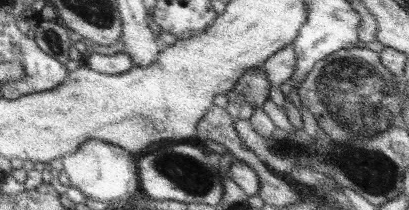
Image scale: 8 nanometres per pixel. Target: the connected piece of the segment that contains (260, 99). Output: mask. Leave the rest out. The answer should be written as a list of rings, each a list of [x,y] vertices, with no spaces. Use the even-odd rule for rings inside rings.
[[[259,64],[255,68],[249,68],[239,78],[237,86],[229,90],[229,94],[225,94],[225,112],[229,114],[231,120],[249,120],[251,110],[261,108],[263,102],[269,98],[269,88],[271,84],[263,74],[263,66]]]

